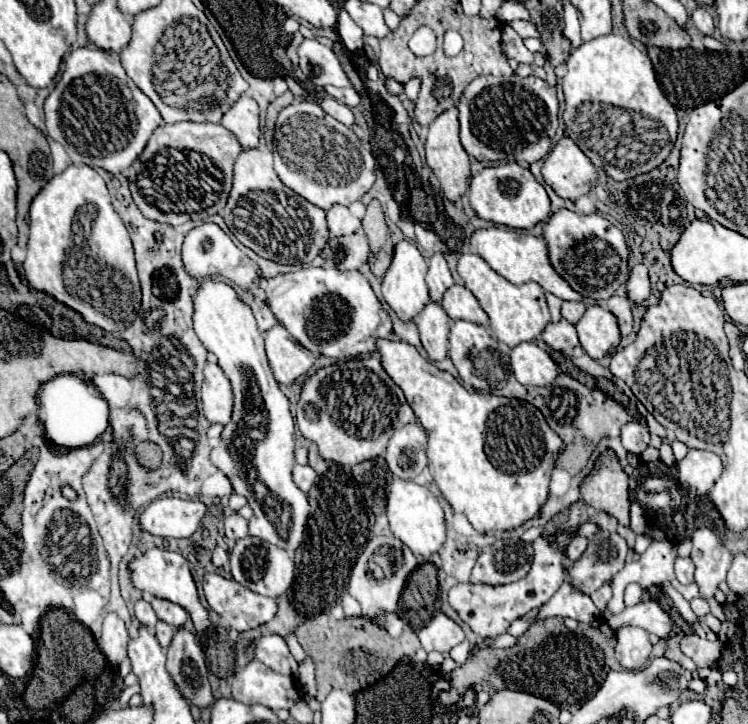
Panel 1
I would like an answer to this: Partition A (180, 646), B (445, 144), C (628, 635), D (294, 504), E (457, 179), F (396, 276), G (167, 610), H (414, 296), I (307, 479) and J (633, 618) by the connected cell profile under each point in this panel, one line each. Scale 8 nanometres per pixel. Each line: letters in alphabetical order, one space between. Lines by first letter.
A
B E
C
D
F H
G
I
J

